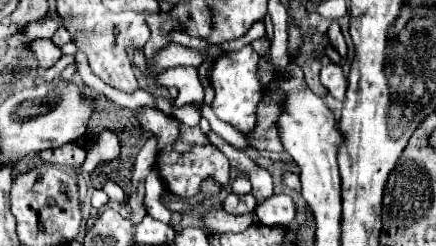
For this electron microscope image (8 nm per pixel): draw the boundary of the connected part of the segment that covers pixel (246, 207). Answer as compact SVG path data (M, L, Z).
M229 193L225 199L225 211L233 213L233 215L243 215L243 213L253 213L253 209L257 207L257 199L249 193L249 195L235 195Z

